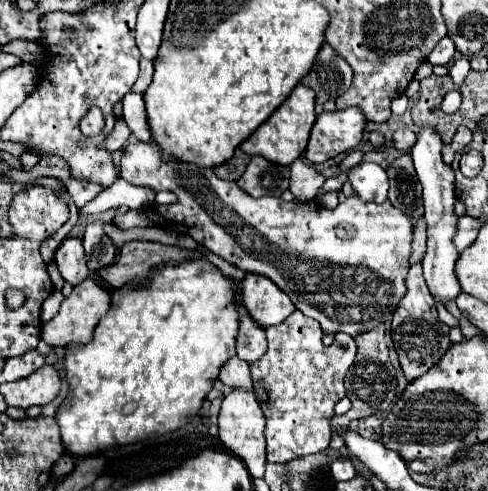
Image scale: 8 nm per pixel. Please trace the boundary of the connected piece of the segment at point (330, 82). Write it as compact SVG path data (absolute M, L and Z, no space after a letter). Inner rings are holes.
M325 43L317 55L311 71L301 79L303 85L311 87L317 93L317 103L323 105L329 99L337 99L349 89L353 81L353 71L347 61Z

